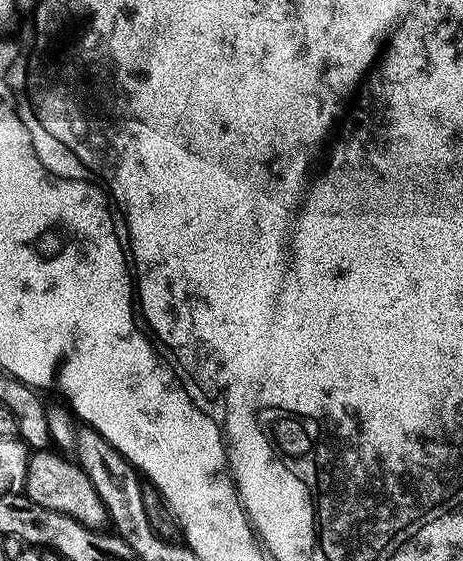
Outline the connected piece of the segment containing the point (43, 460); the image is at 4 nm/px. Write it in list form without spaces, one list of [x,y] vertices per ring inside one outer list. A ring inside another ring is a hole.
[[[52,449],[33,450],[28,456],[23,494],[28,495],[30,501],[42,505],[42,509],[66,513],[66,517],[74,517],[74,521],[87,527],[103,528],[109,520],[102,497],[98,495],[98,489],[90,485],[90,477],[86,477],[86,473],[77,462],[70,459],[69,462],[66,459],[69,458]]]

